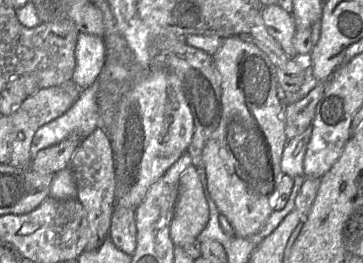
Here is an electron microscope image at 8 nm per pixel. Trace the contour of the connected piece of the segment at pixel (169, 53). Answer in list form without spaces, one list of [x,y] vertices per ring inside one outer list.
[[[157,33],[151,45],[150,69],[173,73],[179,79],[194,120],[194,134],[187,152],[192,158],[193,166],[203,166],[203,148],[218,128],[223,111],[221,75],[215,66],[213,55],[188,45],[174,33]]]

